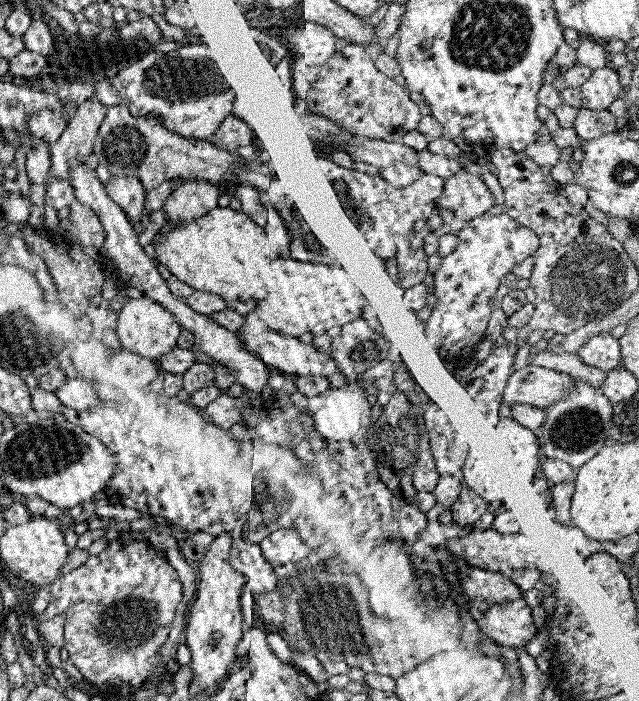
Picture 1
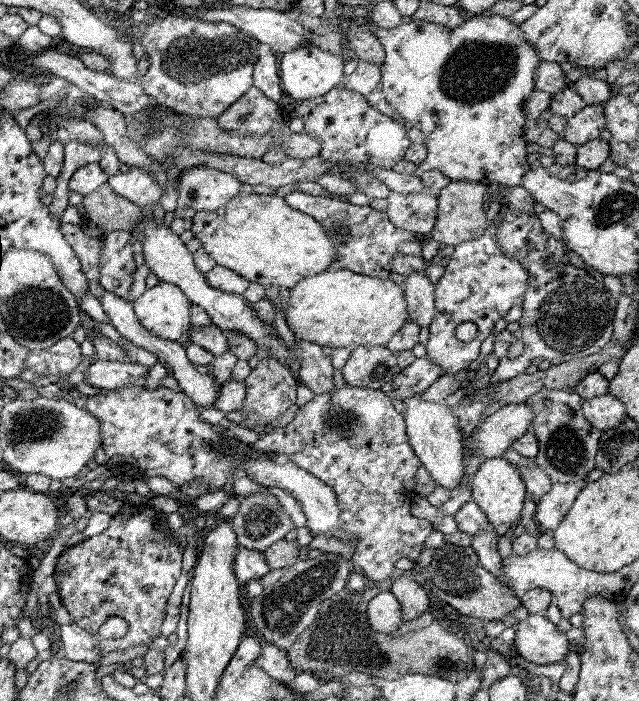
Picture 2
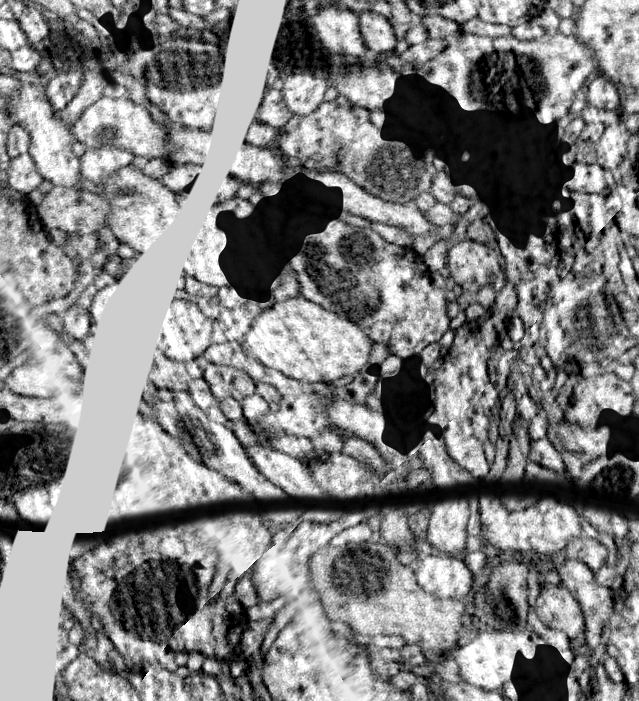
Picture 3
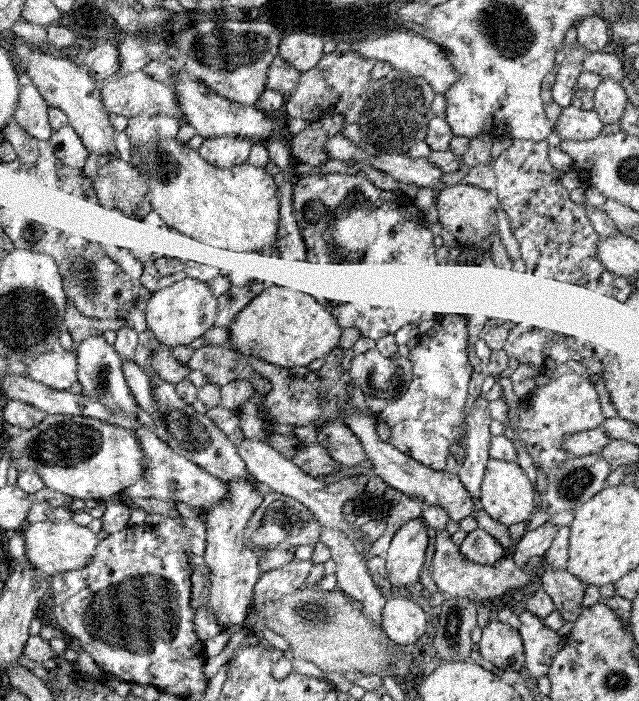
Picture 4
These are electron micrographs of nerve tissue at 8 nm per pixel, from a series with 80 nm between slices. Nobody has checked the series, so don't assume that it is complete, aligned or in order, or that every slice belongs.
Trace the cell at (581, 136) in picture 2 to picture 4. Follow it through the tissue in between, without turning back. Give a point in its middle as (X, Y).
(610, 99)

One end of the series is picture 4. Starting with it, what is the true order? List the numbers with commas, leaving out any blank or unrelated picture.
4, 3, 1, 2

